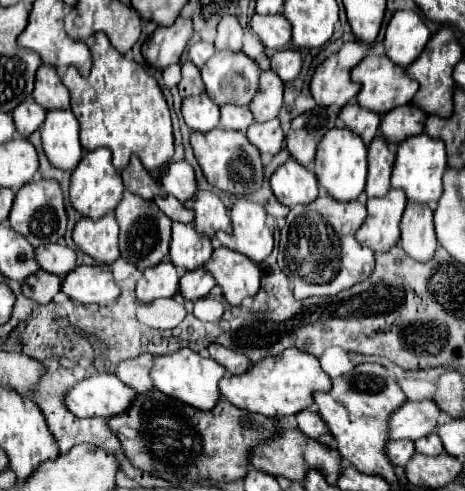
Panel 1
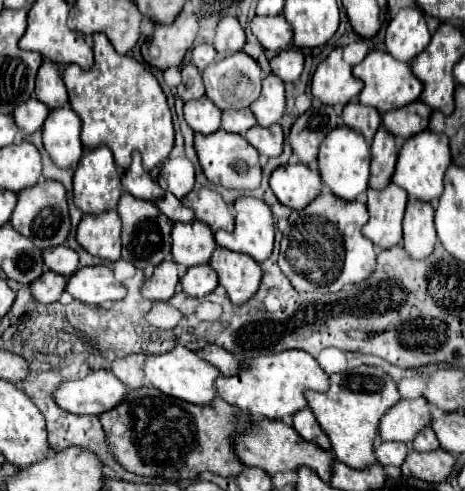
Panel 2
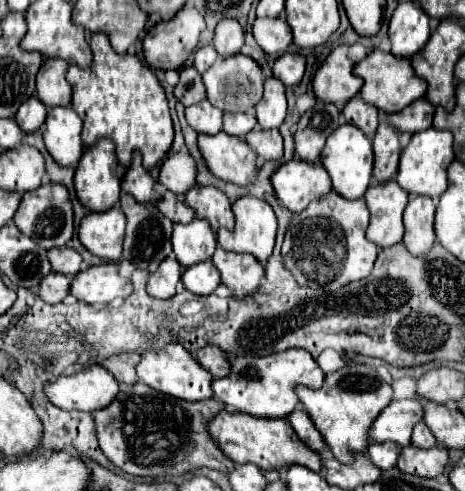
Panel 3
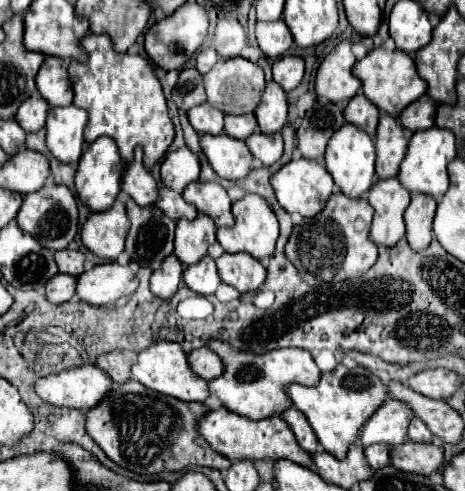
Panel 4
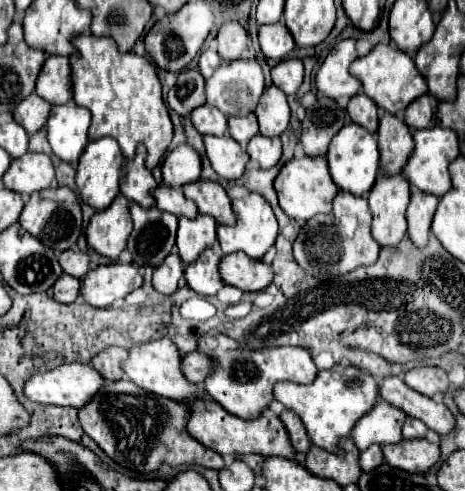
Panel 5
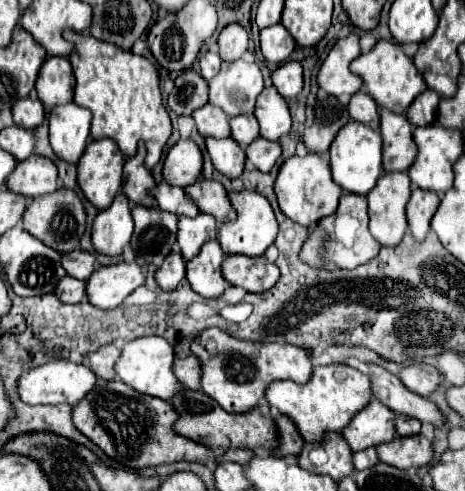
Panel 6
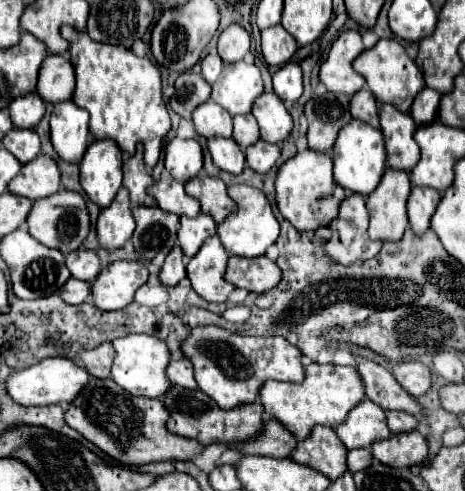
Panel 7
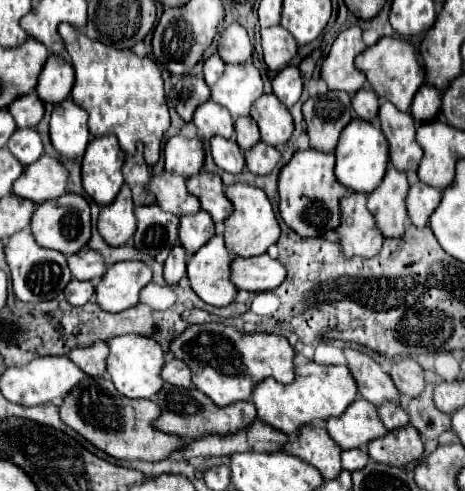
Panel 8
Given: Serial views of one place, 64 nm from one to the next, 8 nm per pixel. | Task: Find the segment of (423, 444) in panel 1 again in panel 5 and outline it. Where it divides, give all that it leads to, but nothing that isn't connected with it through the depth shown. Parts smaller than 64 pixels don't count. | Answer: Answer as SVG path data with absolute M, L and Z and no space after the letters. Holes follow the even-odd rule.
M408 418L408 420L404 422L404 428L402 428L404 438L424 438L426 432L428 432L426 424L420 422L420 420L416 420L416 418Z

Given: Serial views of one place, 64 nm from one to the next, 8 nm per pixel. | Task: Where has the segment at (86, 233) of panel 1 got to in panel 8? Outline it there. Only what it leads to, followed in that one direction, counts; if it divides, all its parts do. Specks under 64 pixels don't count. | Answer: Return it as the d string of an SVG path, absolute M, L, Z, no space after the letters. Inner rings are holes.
M122 186L116 200L100 210L98 232L108 246L122 246L136 232L134 204L128 186Z

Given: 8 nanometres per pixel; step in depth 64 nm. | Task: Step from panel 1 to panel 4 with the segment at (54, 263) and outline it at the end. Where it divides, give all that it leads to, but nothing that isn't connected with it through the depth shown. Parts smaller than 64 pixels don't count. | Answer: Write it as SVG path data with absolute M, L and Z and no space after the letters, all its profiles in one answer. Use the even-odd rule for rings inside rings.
M58 250L54 252L54 260L60 272L70 276L80 276L84 272L84 254L80 250Z

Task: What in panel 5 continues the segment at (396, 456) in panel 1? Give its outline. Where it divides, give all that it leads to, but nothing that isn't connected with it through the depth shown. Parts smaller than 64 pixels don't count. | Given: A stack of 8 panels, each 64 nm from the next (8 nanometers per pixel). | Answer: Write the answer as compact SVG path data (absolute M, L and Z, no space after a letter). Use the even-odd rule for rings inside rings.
M370 446L364 452L360 452L360 466L366 472L370 472L372 468L378 468L382 462L384 462L382 446Z

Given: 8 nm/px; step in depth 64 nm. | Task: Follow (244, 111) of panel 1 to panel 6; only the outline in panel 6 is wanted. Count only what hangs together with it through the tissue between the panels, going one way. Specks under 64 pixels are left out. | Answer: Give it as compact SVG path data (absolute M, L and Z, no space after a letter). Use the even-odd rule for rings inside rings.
M244 114L230 118L230 128L232 128L232 138L240 144L240 148L246 148L252 140L256 140L258 134L258 122L254 114Z

